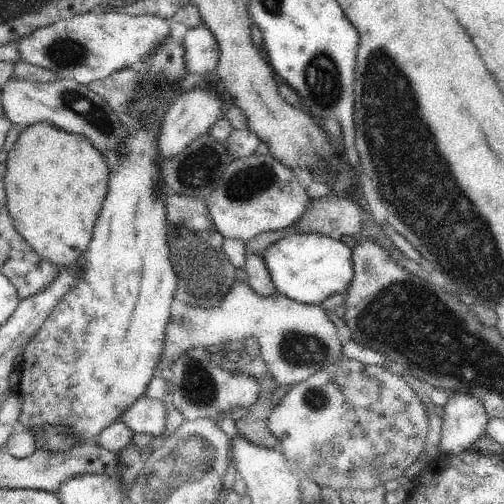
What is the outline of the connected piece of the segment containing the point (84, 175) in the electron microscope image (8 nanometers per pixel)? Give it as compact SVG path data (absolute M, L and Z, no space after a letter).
M50 121L28 125L16 139L1 169L7 207L18 234L43 258L66 267L88 248L106 198L111 164L85 136L55 127Z

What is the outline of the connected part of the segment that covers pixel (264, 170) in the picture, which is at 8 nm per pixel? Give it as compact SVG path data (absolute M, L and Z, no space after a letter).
M251 154L241 159L235 159L225 169L219 183L205 198L212 224L223 238L240 238L242 242L250 242L259 234L279 231L294 224L306 210L308 203L312 202L305 189L305 178L297 175L289 168L282 166L273 156Z

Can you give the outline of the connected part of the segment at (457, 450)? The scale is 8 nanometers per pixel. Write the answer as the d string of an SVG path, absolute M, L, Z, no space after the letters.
M448 391L441 417L441 453L457 455L472 450L477 440L488 435L487 410L474 395Z

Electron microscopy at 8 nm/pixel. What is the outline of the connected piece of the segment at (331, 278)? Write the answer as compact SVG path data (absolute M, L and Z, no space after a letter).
M314 233L291 234L273 244L262 256L278 294L302 304L322 306L322 302L336 294L346 296L354 274L353 248L352 244Z

